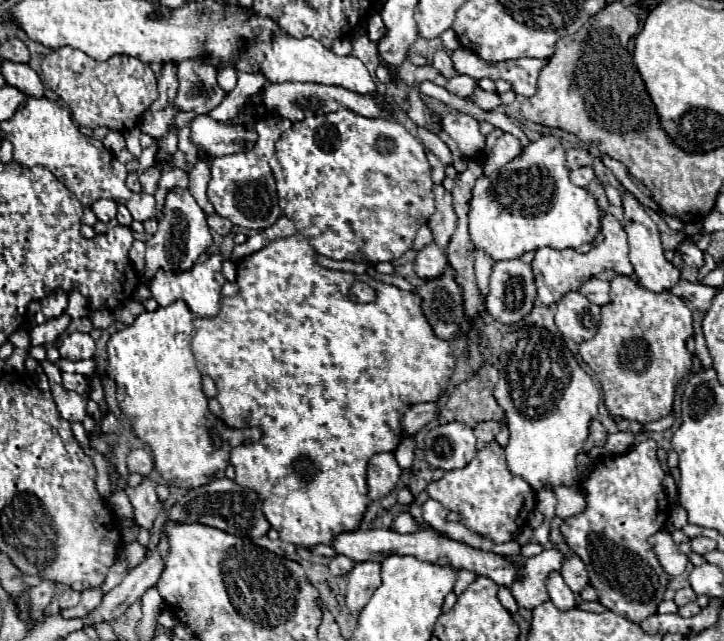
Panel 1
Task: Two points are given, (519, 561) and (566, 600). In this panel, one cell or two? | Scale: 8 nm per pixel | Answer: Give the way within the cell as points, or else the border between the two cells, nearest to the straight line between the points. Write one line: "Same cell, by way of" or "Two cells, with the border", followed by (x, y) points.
Two cells, with the border (549, 600), (549, 595), (546, 587), (547, 576), (552, 571), (560, 572)

